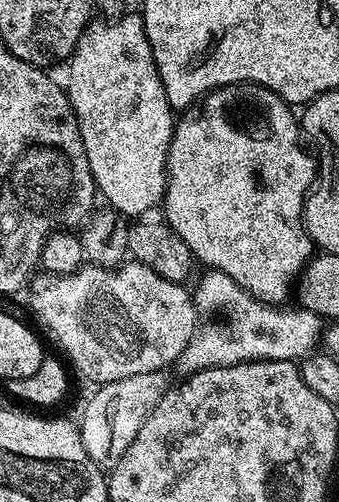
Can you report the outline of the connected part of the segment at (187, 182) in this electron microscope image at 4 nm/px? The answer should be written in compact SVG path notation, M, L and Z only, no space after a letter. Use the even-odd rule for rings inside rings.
M237 82L237 90L230 86L220 86L218 90L211 90L204 98L200 99L192 108L184 111L176 119L173 128L173 139L169 145L169 155L167 156L167 168L165 169L165 197L163 199L164 221L174 230L187 244L192 256L202 267L210 270L222 270L235 280L251 296L255 296L260 302L270 304L281 304L288 294L294 289L298 281L298 275L308 265L315 254L313 241L309 238L309 233L305 230L303 221L303 207L305 204L305 195L314 189L315 183L319 177L319 162L316 157L313 158L307 151L301 147L302 139L299 137L299 122L292 114L290 103L285 102L275 92L271 92L267 87L260 86L254 82ZM221 106L249 106L249 114L253 114L253 126L245 126L245 122L233 122Z

